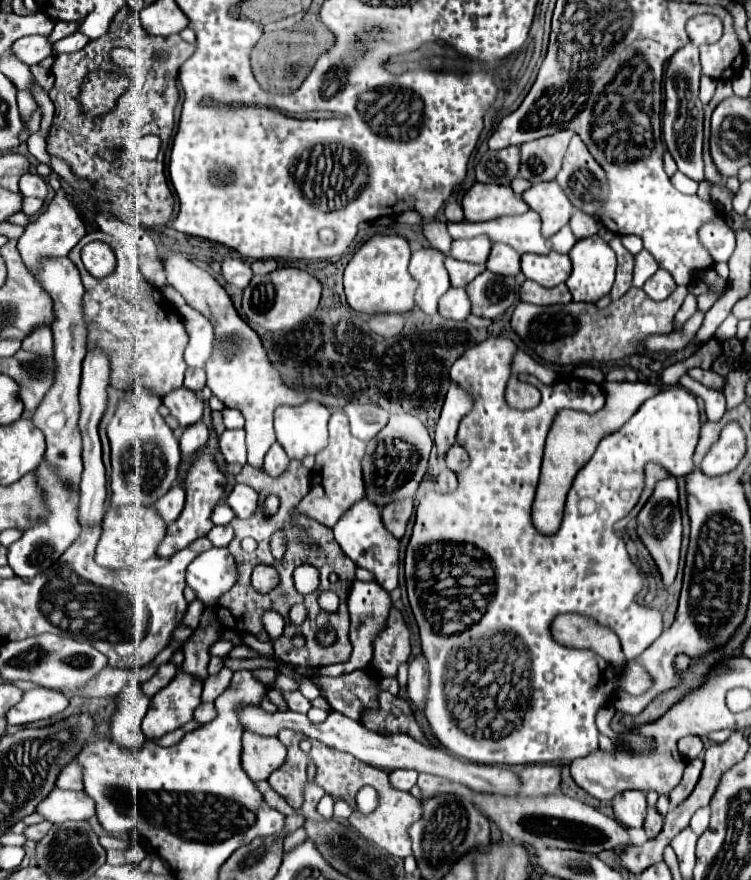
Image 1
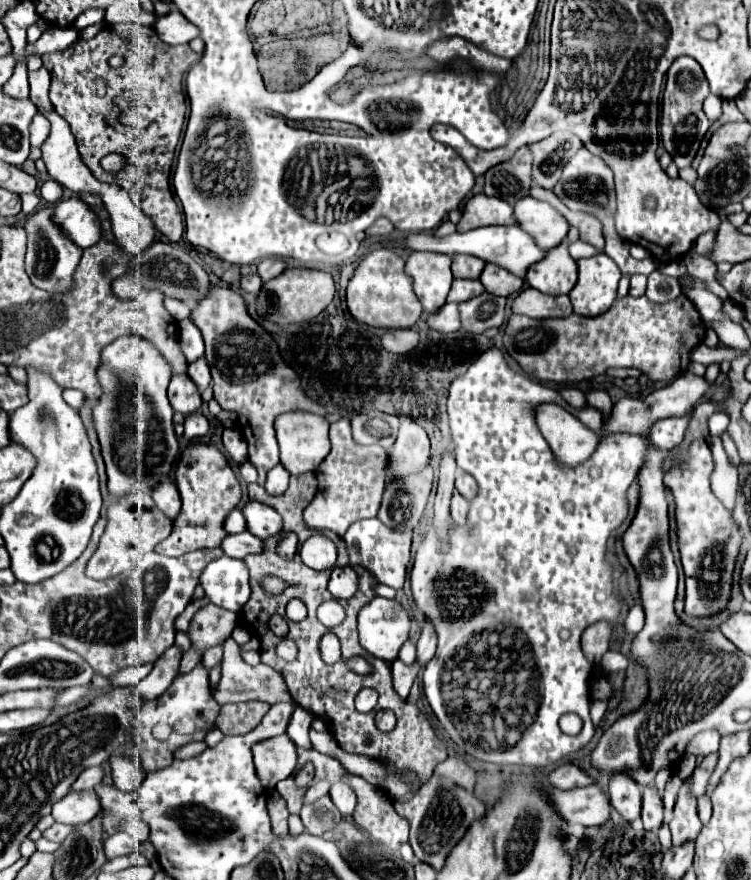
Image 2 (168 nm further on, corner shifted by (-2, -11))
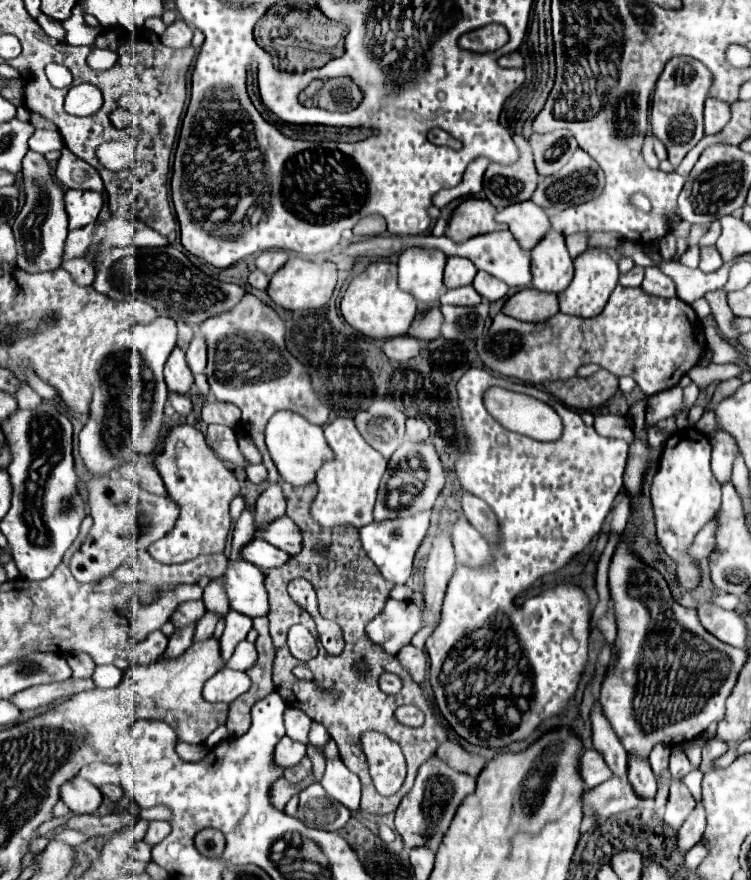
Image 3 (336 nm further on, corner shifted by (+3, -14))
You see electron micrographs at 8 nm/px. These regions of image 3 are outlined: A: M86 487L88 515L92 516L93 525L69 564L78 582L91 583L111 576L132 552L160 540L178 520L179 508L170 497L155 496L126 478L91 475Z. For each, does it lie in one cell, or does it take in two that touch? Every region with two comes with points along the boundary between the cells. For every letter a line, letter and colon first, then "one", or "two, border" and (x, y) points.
A: one

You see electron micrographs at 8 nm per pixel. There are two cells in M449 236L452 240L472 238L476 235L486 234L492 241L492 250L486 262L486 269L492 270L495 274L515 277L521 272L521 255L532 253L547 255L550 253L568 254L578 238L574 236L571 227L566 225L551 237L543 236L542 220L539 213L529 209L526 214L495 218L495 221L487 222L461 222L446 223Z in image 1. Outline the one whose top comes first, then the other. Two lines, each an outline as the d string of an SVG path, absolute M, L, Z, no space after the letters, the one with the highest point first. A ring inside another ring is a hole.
M529 209L526 214L495 218L495 221L473 223L466 222L466 220L463 219L461 222L448 222L446 223L446 228L452 240L472 238L476 235L486 234L492 243L501 242L508 244L508 246L512 246L514 250L517 250L519 254L568 254L578 240L578 238L574 236L573 231L571 231L571 227L568 225L563 226L559 232L556 232L551 237L543 236L542 220L539 213L531 209Z
M492 243L486 269L494 271L495 274L502 274L502 276L515 277L521 272L521 255L508 244Z

